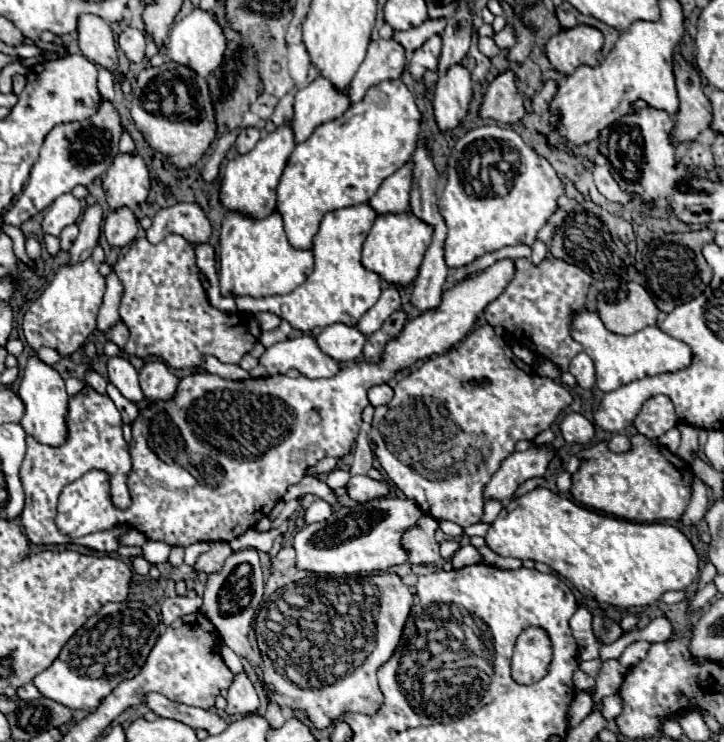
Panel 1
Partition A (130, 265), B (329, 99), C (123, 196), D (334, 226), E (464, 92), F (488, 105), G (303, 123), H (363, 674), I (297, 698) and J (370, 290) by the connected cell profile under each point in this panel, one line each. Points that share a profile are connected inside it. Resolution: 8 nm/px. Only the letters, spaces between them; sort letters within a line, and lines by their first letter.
A
B G
C
D J
E
F
H I

